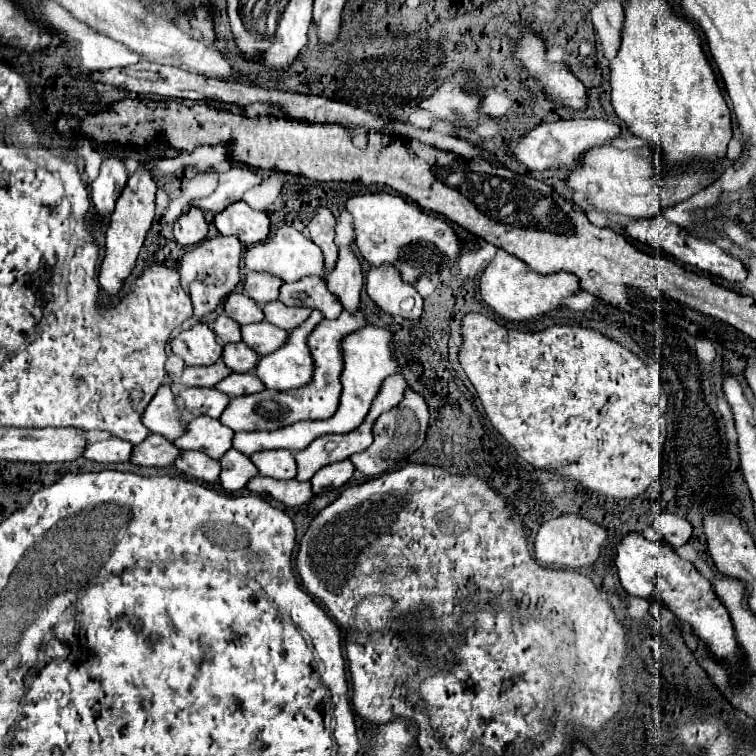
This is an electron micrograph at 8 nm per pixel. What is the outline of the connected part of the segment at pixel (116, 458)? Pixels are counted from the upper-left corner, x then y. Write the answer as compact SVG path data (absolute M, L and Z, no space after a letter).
M112 437L106 441L96 441L96 443L86 443L82 457L98 463L124 463L130 461L132 445Z

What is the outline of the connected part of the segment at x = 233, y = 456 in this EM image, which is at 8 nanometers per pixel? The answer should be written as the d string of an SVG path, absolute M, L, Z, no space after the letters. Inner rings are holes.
M230 449L220 457L220 467L220 485L230 493L244 489L248 479L256 475L256 467L250 457L244 457L236 449Z

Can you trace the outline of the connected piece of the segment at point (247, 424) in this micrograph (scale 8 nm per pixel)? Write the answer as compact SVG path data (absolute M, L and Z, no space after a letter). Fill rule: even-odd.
M344 311L338 319L334 321L320 321L314 331L308 335L308 349L312 353L314 361L314 375L312 381L306 387L300 389L290 389L290 391L260 391L256 395L244 395L244 397L234 397L228 407L220 415L220 423L230 427L232 431L268 431L268 427L280 429L286 425L292 425L296 421L304 419L328 419L336 413L338 399L340 399L340 371L342 371L342 355L340 355L340 339L360 327L364 327L364 315L348 315Z

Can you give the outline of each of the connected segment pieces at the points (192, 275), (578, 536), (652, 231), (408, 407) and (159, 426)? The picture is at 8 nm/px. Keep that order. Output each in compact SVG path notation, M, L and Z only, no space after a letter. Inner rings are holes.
M218 235L214 239L200 241L192 251L188 251L180 259L180 267L178 267L180 285L192 297L196 317L204 317L206 313L214 311L218 303L222 303L224 297L234 291L236 283L240 281L240 271L238 271L240 255L242 255L242 243L236 237Z
M562 515L542 523L534 541L534 555L540 565L578 569L578 567L592 565L598 559L600 545L604 543L604 539L606 539L606 531L600 525L594 525L578 515Z
M658 213L656 217L650 217L650 219L634 219L634 221L630 221L630 223L624 227L624 231L626 231L632 239L636 239L636 241L642 241L642 243L646 243L646 245L650 245L650 247L654 247L654 249L656 249L656 245L658 245L662 251L666 251L666 253L672 255L674 259L678 259L678 261L682 261L682 263L696 265L696 267L700 267L700 269L704 269L704 271L710 271L710 273L714 273L714 275L720 275L720 277L724 277L724 279L728 279L728 281L736 281L736 279L742 281L742 279L746 279L746 275L748 275L748 271L744 269L744 265L742 265L740 261L736 261L734 257L730 257L726 251L718 249L718 245L714 245L712 241L706 241L706 239L696 239L694 235L690 235L690 233L684 231L682 227L678 227L676 223L670 223L668 219L664 219L662 213Z
M412 389L404 391L404 399L392 407L390 411L382 413L374 425L372 425L372 435L374 441L368 449L364 449L362 453L354 453L352 457L348 457L354 465L356 471L364 473L364 477L378 477L390 469L394 469L402 459L406 459L410 453L414 453L422 443L424 443L424 435L426 435L426 427L428 427L428 405L422 399L422 395L414 393Z
M162 385L148 407L142 413L142 423L152 431L158 433L170 441L180 437L184 433L184 425L178 419L180 409L176 405L176 397L170 389L170 385Z

